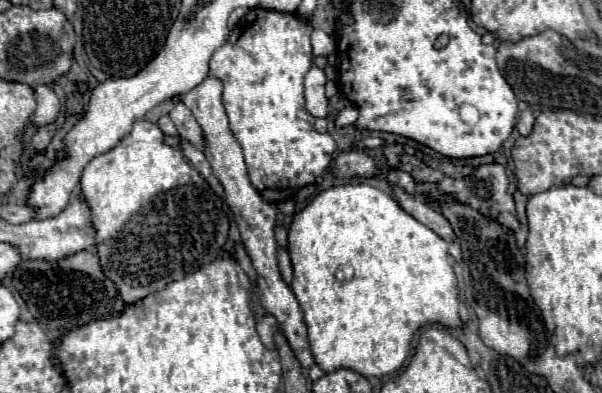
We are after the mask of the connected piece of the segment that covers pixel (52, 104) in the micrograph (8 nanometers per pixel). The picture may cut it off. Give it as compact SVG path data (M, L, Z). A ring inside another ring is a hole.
M47 85L37 87L35 93L37 93L37 109L35 109L37 127L53 123L57 119L57 115L59 115L59 109L61 109L61 103L59 103L57 95Z

